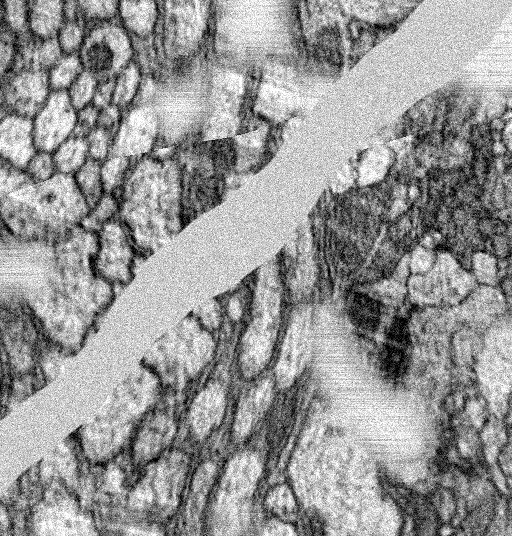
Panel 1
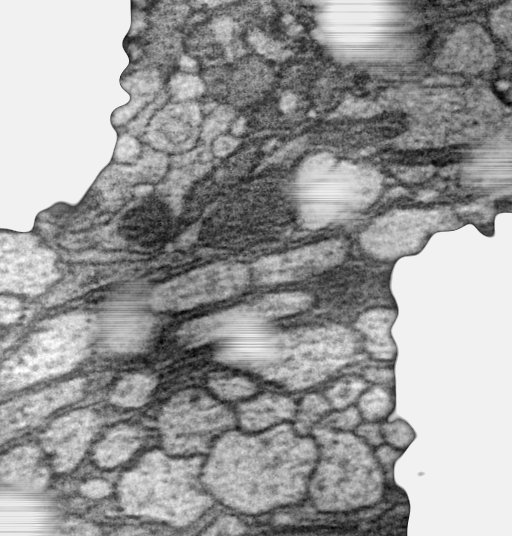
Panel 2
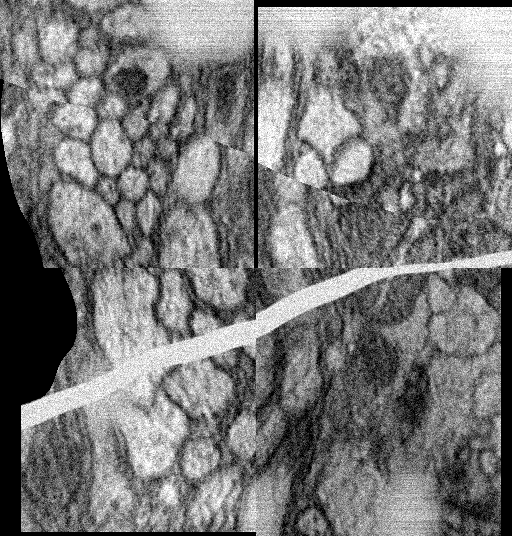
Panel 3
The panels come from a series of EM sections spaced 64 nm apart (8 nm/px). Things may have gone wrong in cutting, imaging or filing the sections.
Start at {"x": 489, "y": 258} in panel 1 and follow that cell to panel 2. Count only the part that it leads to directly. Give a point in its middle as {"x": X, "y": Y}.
{"x": 180, "y": 87}

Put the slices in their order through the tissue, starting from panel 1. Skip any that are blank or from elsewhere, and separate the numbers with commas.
1, 3, 2

